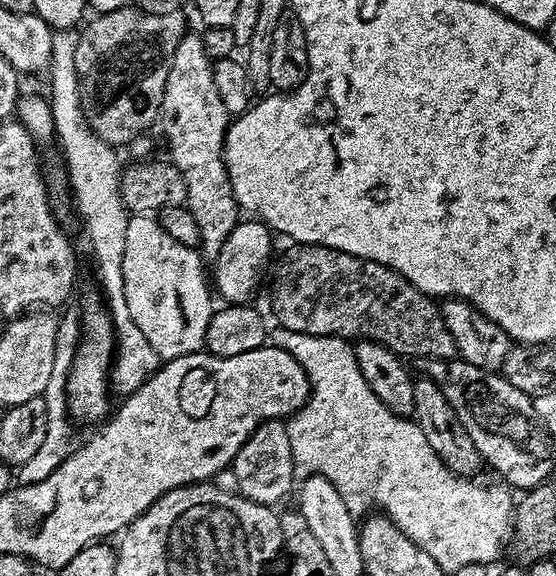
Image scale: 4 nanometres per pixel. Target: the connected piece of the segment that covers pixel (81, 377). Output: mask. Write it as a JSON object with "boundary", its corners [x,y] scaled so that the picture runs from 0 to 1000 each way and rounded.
{"boundary":[[[174,524],[174,528],[158,528],[151,535],[151,569],[147,563],[147,582],[142,585],[140,595],[137,599],[137,620],[129,623],[129,634],[122,644],[122,670],[119,675],[119,708],[126,717],[128,727],[131,731],[142,733],[142,729],[173,729],[171,733],[180,733],[196,720],[198,707],[194,708],[194,684],[198,686],[198,641],[201,637],[201,628],[205,623],[205,578],[201,575],[201,552],[194,547],[189,530],[185,526]]]}

